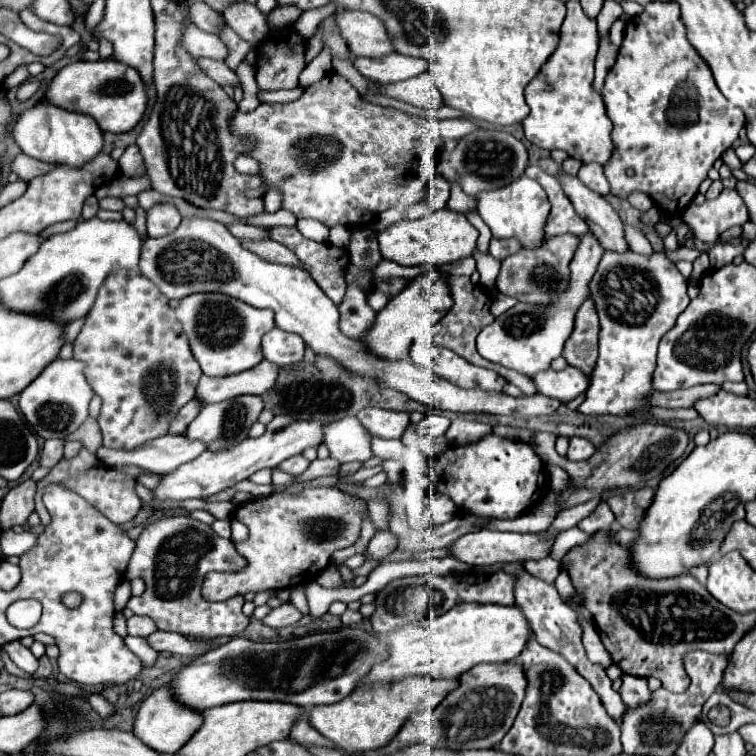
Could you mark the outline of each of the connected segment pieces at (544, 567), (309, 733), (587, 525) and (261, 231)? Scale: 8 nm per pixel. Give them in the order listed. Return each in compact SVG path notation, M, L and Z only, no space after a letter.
M548 556L548 558L542 558L542 560L526 562L524 570L528 570L532 576L536 576L536 578L548 582L548 584L554 584L554 580L560 574L560 562L554 560L552 556Z
M300 718L300 720L292 726L290 737L300 744L318 744L318 746L334 748L332 742L328 742L322 734L318 734L316 730L312 730L308 718Z
M602 502L588 518L580 520L578 524L578 528L588 534L596 534L596 530L608 530L608 526L614 526L614 514L606 502Z
M232 222L228 224L228 230L236 236L236 238L266 238L266 228L256 228L256 226L248 226L242 222Z

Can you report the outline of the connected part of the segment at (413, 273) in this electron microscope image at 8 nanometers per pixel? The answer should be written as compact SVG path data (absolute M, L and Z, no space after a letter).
M382 258L380 264L374 268L374 278L376 280L388 280L388 278L418 278L418 274L424 274L424 272L430 272L428 266L412 266L412 268L406 268L406 266L400 266L400 264L394 264L392 260L386 260Z

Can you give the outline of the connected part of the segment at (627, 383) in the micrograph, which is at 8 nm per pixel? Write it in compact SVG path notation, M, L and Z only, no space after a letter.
M604 252L600 266L590 282L590 296L596 302L596 310L600 316L600 354L592 372L592 382L586 392L586 400L578 406L580 414L588 416L630 416L632 410L650 410L648 398L652 396L652 374L656 368L656 350L660 338L670 330L688 306L686 296L688 282L682 278L678 268L664 256L652 254L642 256L636 252L616 254L616 252Z

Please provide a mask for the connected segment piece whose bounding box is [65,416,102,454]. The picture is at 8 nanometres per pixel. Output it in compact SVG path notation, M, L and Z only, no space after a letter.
M88 416L86 422L74 432L65 438L65 441L78 440L82 442L85 448L88 448L92 454L98 452L98 448L102 446L102 436L100 436L100 428L98 428L98 422L96 418Z

